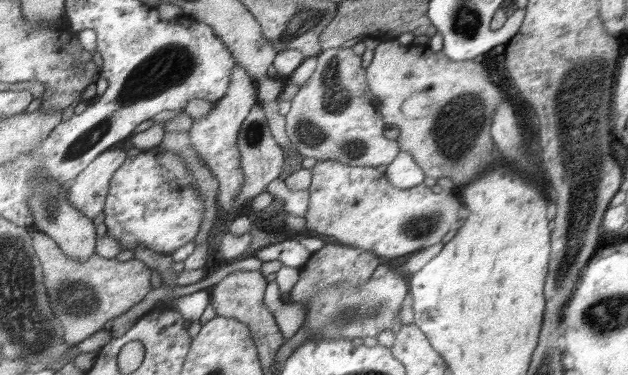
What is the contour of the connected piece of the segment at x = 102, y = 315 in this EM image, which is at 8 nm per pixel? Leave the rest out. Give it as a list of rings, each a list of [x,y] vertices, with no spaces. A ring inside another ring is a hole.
[[[29,229],[33,237],[33,249],[37,257],[41,259],[45,287],[49,289],[49,303],[59,321],[65,325],[65,341],[73,347],[87,337],[91,337],[95,331],[107,329],[111,321],[125,315],[131,307],[139,305],[145,295],[153,289],[151,275],[153,271],[141,263],[139,259],[131,261],[117,261],[117,259],[105,259],[99,253],[95,253],[89,261],[81,263],[77,259],[71,259],[65,255],[65,251],[59,247],[59,243],[49,237],[47,233],[41,233],[39,229]]]

